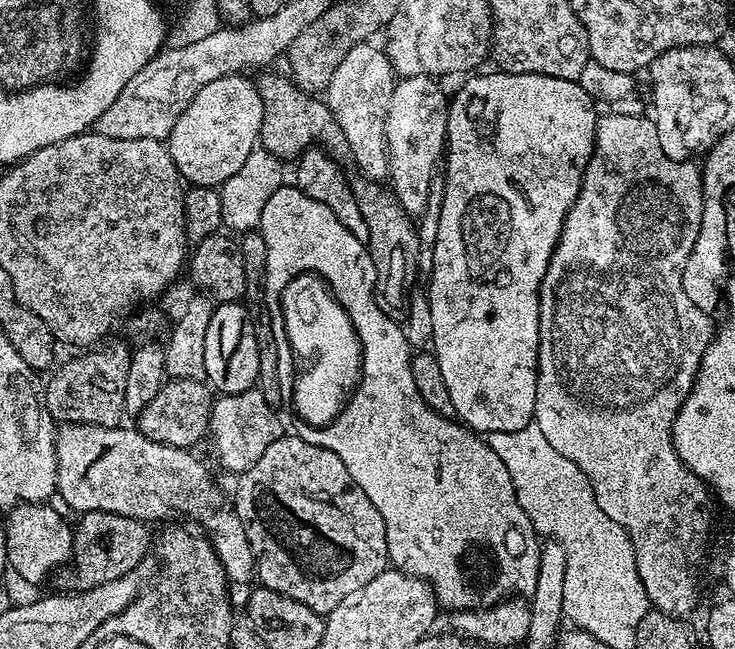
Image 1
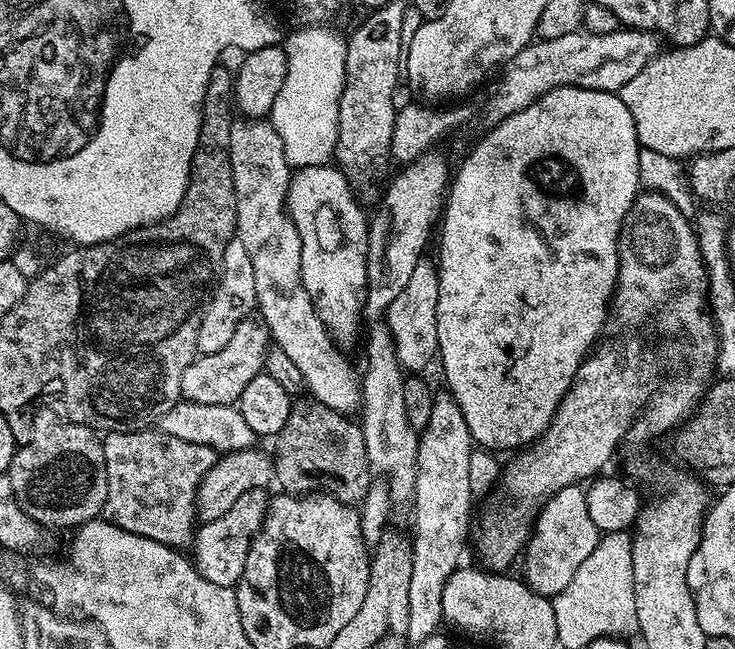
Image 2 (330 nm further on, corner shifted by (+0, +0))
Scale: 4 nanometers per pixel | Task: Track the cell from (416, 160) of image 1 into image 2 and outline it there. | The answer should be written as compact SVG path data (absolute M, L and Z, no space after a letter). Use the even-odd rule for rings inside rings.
M421 258L418 266L414 266L414 275L410 277L410 282L406 282L402 294L398 294L398 298L394 298L394 302L390 302L386 313L386 323L390 334L393 336L393 344L396 347L397 360L405 373L420 374L423 368L427 366L431 360L437 359L440 351L440 343L438 342L438 282L440 281L440 273L437 265L428 261L428 258Z

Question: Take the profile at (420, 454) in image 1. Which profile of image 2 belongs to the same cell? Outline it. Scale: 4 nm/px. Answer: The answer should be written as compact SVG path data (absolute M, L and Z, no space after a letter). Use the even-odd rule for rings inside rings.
M316 165L299 169L288 187L288 215L300 235L300 277L316 307L316 313L337 341L352 335L362 321L368 253L366 212L352 197L349 177L339 167Z

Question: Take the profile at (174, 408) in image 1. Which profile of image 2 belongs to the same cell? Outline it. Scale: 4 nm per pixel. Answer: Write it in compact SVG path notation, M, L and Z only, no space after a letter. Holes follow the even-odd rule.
M249 318L238 322L238 330L234 330L234 338L217 350L215 354L197 355L196 359L182 370L181 397L190 402L198 402L202 406L235 405L240 399L242 390L250 383L250 378L264 371L264 359L270 345L268 328L259 318Z

